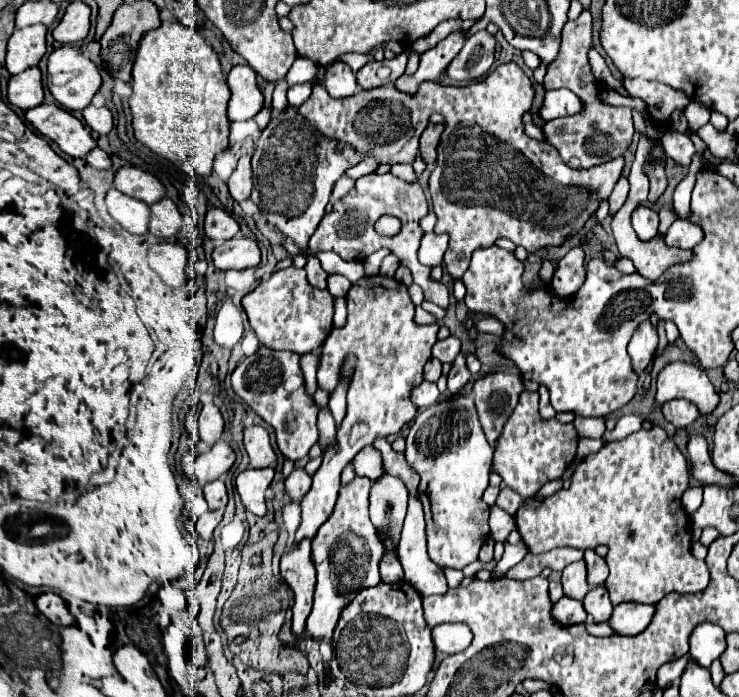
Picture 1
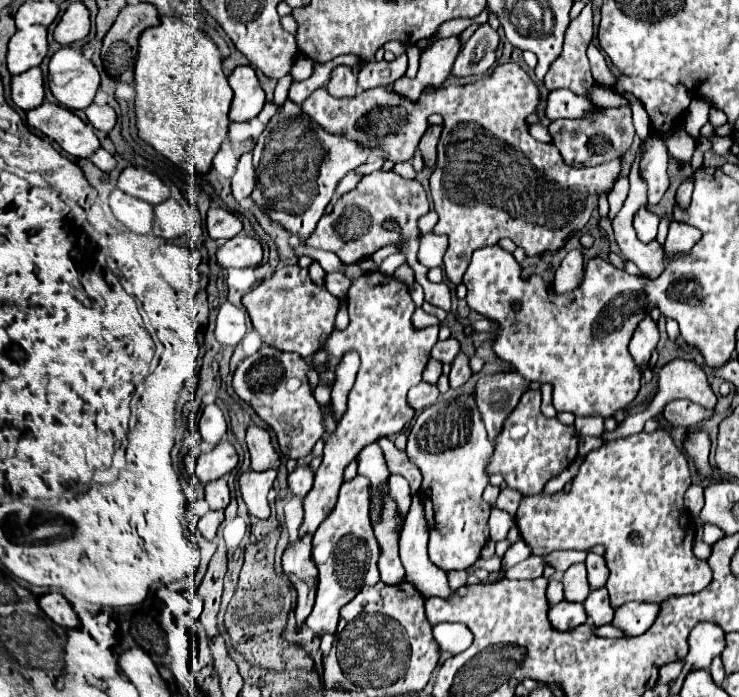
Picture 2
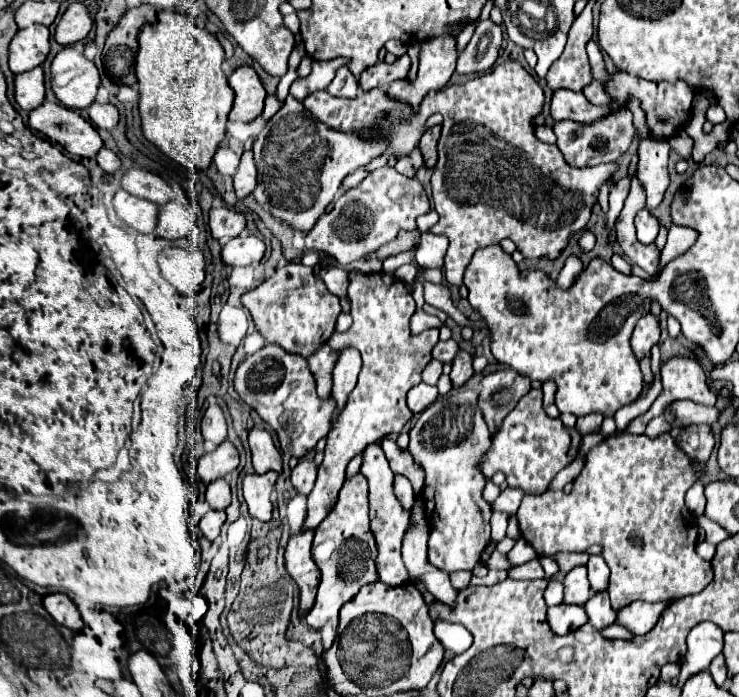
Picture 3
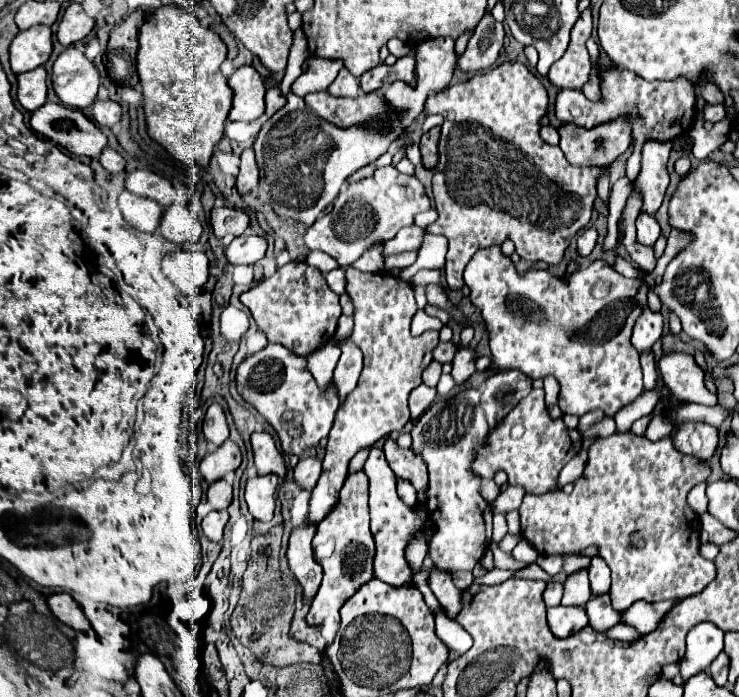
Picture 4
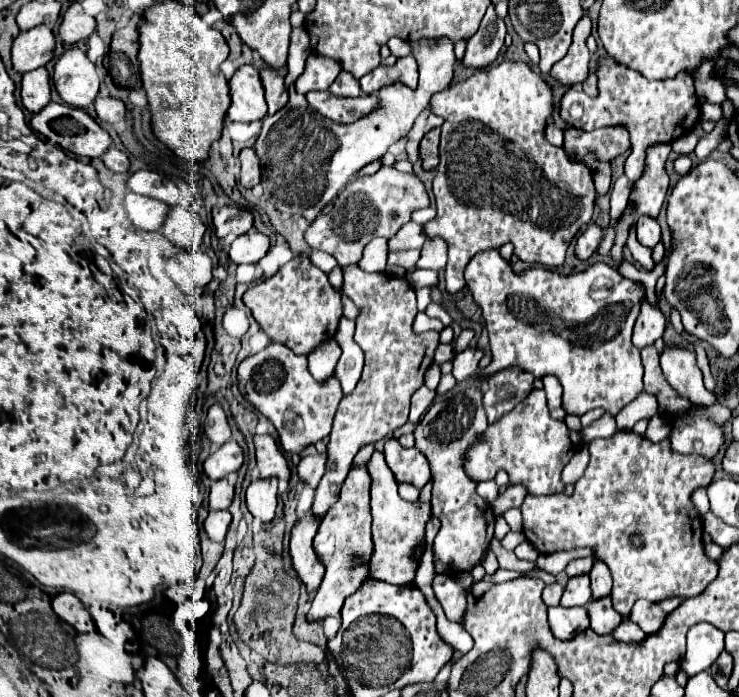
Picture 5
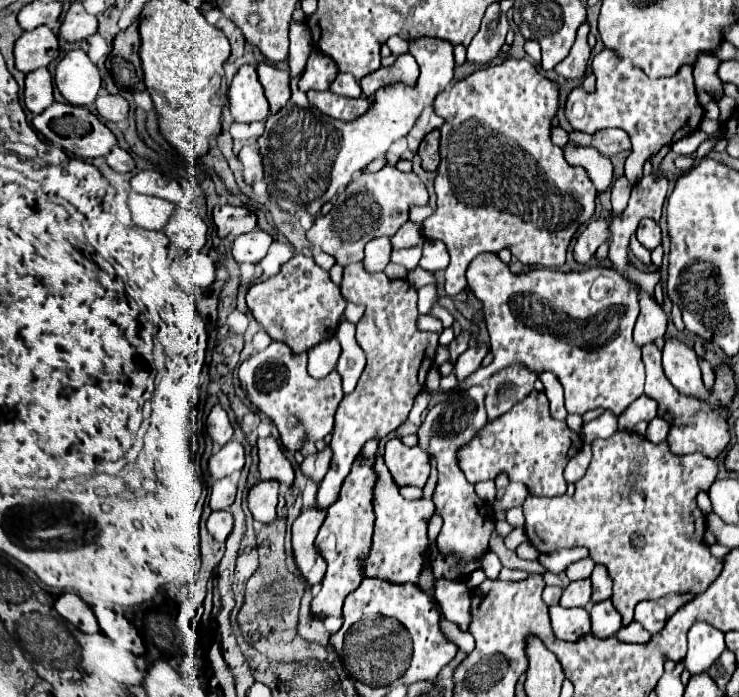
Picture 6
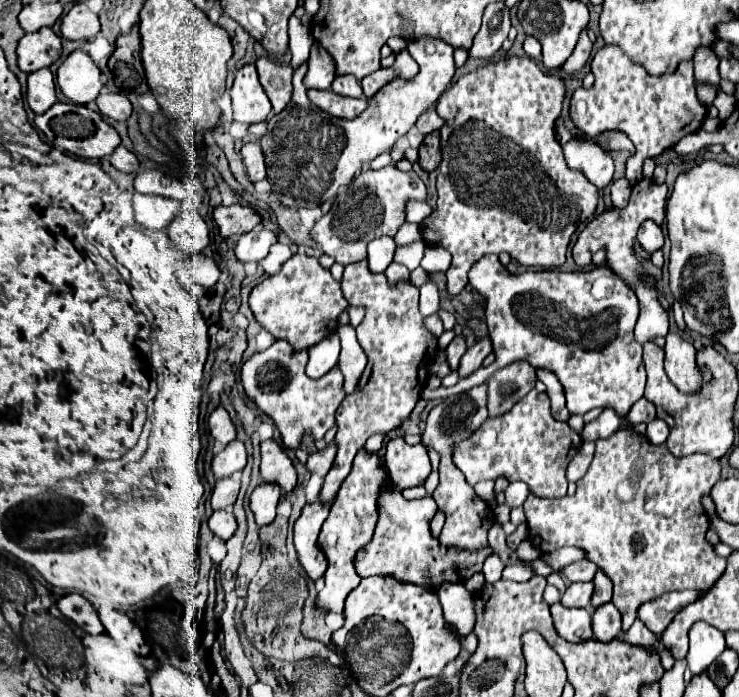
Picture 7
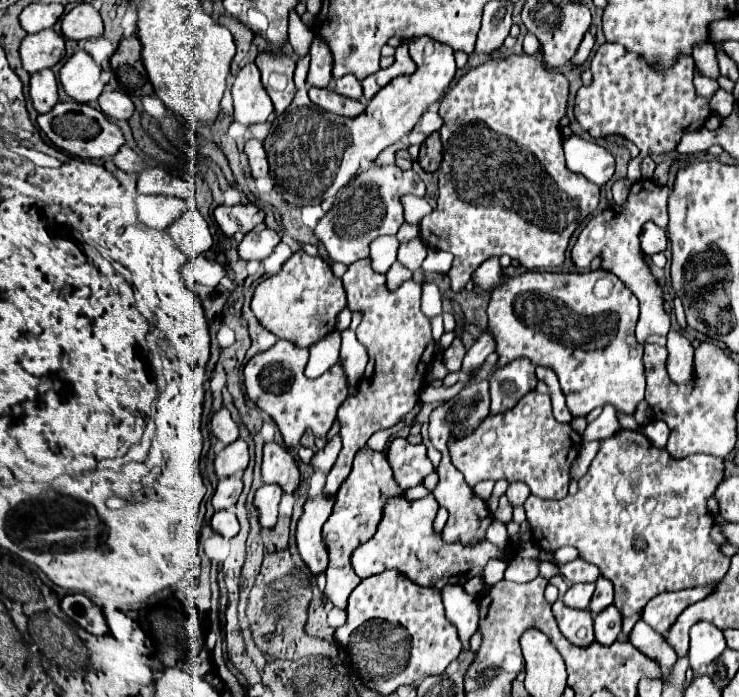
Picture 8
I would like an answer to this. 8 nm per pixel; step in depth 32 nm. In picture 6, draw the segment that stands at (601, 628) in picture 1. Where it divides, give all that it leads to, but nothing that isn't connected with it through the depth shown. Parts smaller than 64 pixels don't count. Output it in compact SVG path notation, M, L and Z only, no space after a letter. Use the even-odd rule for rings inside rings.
M632 622L632 624L628 624L628 626L622 626L620 632L616 632L614 636L616 636L619 641L634 644L646 644L652 637L648 631L644 630L644 628L640 628L638 622Z

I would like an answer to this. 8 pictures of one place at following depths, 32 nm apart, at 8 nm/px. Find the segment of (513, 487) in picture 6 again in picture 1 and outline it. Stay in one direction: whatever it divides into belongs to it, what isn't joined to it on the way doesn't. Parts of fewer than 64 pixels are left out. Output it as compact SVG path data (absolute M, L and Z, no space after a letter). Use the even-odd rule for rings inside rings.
M502 488L500 490L498 500L496 500L496 506L500 506L502 510L506 510L508 514L514 516L516 510L520 508L520 504L522 504L522 498L514 490L510 490L510 488Z

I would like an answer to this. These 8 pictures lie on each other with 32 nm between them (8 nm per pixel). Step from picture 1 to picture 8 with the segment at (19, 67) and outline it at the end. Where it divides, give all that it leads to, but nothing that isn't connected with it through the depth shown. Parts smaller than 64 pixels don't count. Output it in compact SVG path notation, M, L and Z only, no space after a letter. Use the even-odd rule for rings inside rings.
M52 28L28 34L20 44L20 60L26 72L52 68L64 56L64 38Z

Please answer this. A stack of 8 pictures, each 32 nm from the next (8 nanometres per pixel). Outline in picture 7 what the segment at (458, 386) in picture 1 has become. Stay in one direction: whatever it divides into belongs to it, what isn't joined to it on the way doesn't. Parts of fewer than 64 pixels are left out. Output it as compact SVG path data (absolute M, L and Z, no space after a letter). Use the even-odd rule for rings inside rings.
M478 340L472 348L466 350L466 354L462 356L460 360L460 366L458 366L458 376L460 378L466 378L470 376L472 372L476 372L480 366L482 366L482 360L492 352L492 346L490 346L490 340Z

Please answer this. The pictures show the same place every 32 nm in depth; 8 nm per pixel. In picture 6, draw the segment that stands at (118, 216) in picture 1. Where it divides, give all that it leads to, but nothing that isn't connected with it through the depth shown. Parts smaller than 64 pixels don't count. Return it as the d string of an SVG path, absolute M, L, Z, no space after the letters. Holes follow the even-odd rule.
M130 192L128 208L130 208L130 214L132 214L132 222L138 228L162 230L164 222L168 222L168 218L170 218L172 210L176 208L176 204L164 202L160 198L152 198L152 196L142 196L142 194Z

